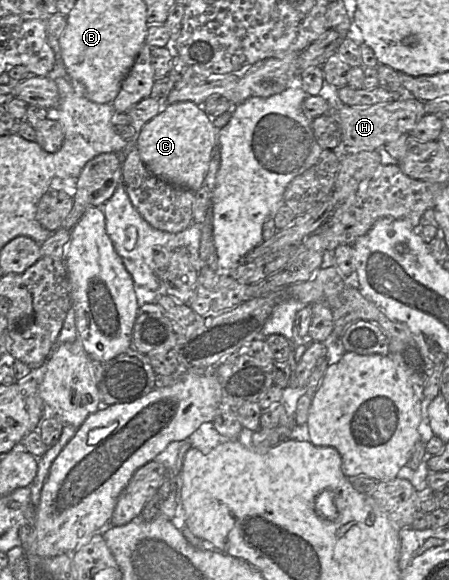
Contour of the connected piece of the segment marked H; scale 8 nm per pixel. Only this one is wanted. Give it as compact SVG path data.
M325 80L319 96L328 101L330 109L327 114L332 115L340 125L341 144L350 147L346 149L347 154L384 148L388 142L398 139L403 134L409 134L426 115L424 102L413 97L402 96L392 102L369 107L351 107L342 102L338 90L337 86L329 84Z

